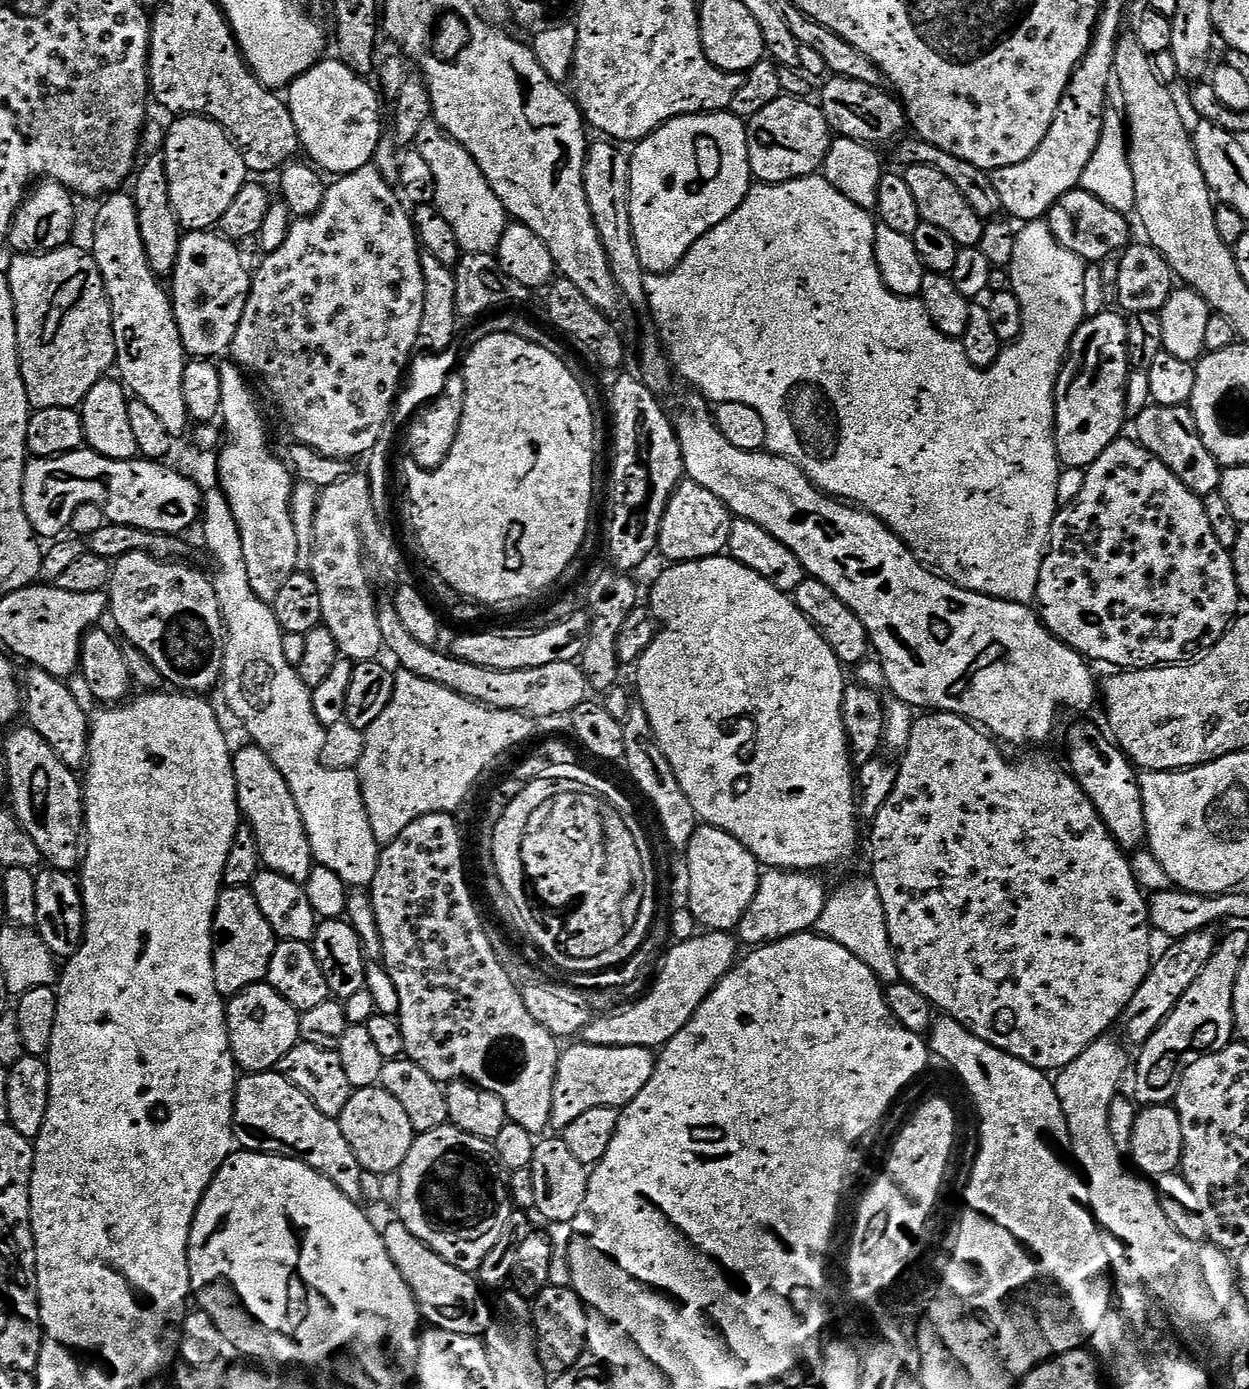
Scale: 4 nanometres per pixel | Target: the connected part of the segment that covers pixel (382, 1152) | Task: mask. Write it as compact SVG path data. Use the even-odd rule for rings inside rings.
M382 1087L357 1088L353 1091L339 1117L340 1129L350 1142L350 1150L354 1150L354 1158L364 1167L366 1172L385 1176L388 1172L399 1172L406 1154L414 1139L410 1126L410 1118L406 1118L406 1110L391 1094L386 1094Z

